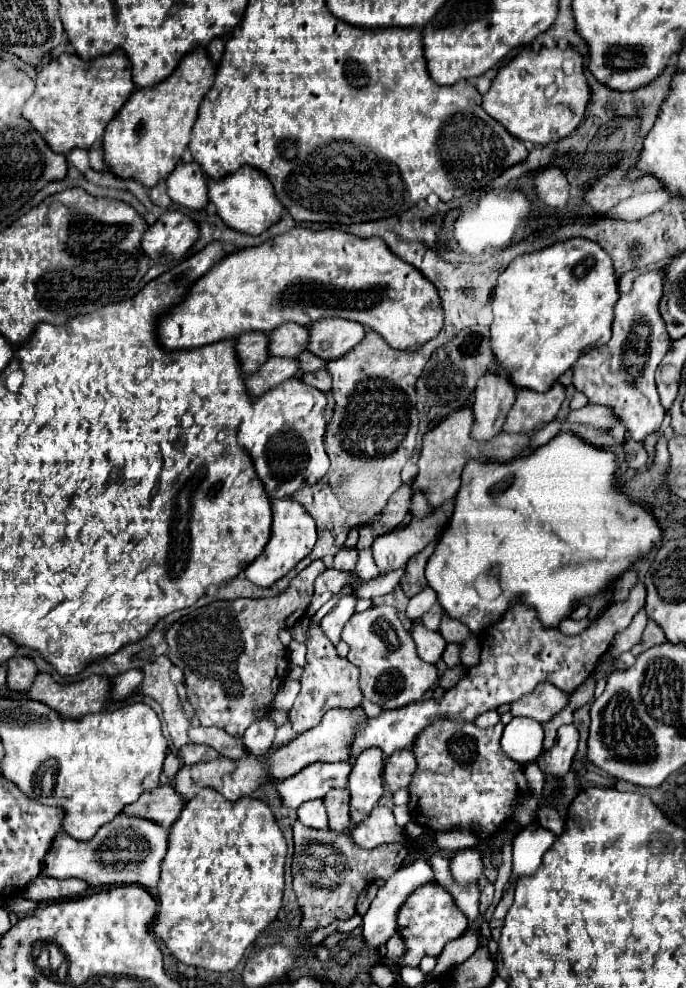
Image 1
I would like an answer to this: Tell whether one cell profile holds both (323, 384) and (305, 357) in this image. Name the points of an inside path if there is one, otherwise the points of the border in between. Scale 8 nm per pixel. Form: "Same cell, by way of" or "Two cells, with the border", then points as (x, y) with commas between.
Two cells, with the border (301, 373), (314, 373), (320, 371), (321, 369), (325, 370)

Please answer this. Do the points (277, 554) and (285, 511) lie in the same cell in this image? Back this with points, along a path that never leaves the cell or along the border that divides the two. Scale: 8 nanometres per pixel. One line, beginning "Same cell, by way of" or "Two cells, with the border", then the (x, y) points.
Same cell, by way of (288, 549), (280, 520)

